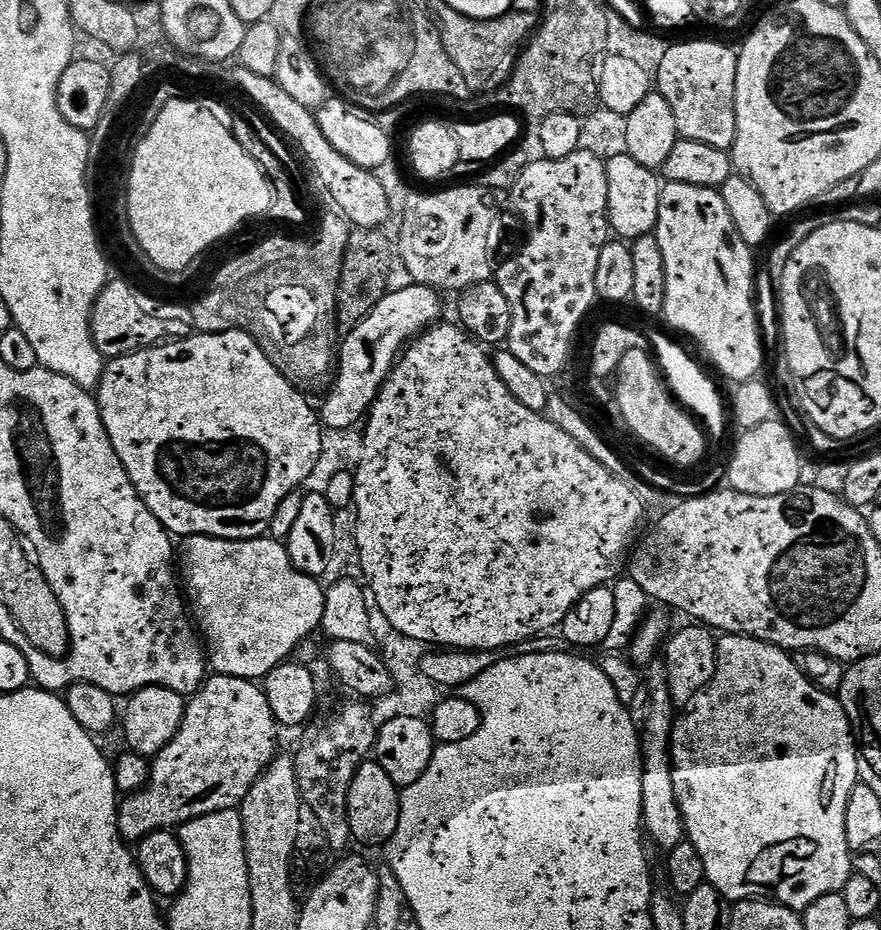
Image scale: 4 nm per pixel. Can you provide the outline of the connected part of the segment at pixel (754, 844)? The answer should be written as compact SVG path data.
M724 634L716 641L716 669L714 678L707 688L692 701L688 712L675 721L672 731L671 757L674 793L684 819L684 834L687 843L698 850L702 858L704 878L713 888L720 891L728 902L767 898L769 901L803 913L818 898L835 892L843 893L846 882L853 876L854 855L846 842L846 802L850 802L850 790L858 783L858 745L852 734L848 716L844 713L839 699L831 692L823 692L810 683L798 670L795 659L782 648L776 648L749 636Z

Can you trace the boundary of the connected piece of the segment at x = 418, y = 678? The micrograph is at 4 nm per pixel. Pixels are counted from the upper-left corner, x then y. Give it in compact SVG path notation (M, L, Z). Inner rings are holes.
M364 585L362 594L365 595L365 605L369 614L371 643L375 651L380 655L383 664L391 672L393 689L387 695L373 703L371 709L372 720L379 728L394 718L418 718L419 720L431 717L442 699L440 688L432 684L430 678L424 676L420 670L421 660L426 653L426 646L420 640L406 638L400 632L394 630L390 620L382 612L378 598L372 587Z

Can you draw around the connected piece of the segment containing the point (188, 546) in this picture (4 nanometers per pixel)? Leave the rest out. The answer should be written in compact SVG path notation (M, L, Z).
M189 536L183 541L184 544L178 548L178 564L182 569L182 584L186 589L186 600L190 605L191 615L194 617L195 627L202 637L202 643L206 649L206 660L211 671L218 676L229 676L230 678L242 678L253 682L263 681L265 676L270 674L279 664L285 663L288 656L308 635L319 629L322 622L322 610L324 609L325 589L320 588L321 581L315 576L307 576L305 572L299 572L292 565L292 560L288 556L288 549L279 540L271 538L261 538L258 540L219 540L213 536Z

